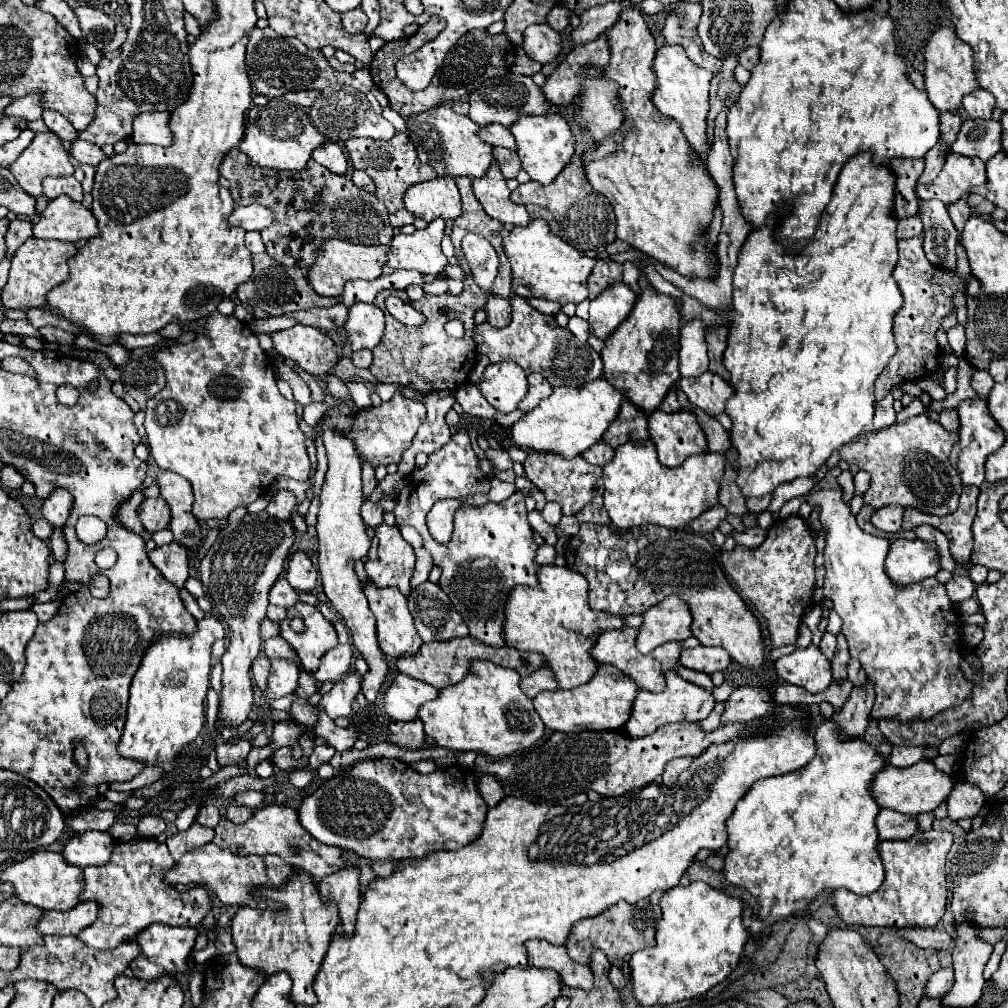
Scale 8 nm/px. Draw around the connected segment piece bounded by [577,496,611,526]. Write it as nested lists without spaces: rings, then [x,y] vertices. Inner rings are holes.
[[[595,496],[595,500],[591,500],[591,504],[587,504],[587,508],[583,508],[577,514],[577,520],[601,524],[601,526],[611,526],[611,518],[607,516],[607,510],[603,508],[603,496]]]

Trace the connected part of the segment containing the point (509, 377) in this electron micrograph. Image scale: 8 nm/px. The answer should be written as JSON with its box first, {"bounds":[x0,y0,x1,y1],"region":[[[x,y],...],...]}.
{"bounds":[479,362,527,414],"region":[[[513,362],[489,364],[481,376],[479,390],[483,398],[503,414],[509,414],[527,394],[525,372]]]}

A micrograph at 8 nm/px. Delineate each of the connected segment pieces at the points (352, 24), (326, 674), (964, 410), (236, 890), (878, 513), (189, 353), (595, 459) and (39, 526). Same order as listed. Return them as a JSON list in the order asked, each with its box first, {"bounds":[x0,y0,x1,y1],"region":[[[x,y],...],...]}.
[{"bounds":[341,8,367,34],"region":[[[355,8],[355,10],[351,10],[351,12],[341,14],[341,20],[343,20],[345,30],[351,32],[351,34],[359,34],[359,32],[363,32],[365,26],[367,26],[367,16],[365,16],[365,12],[363,12],[361,8]]]},{"bounds":[314,643,353,682],"region":[[[346,643],[335,646],[324,654],[314,676],[320,682],[337,682],[345,676],[352,665],[353,651],[351,645]]]},{"bounds":[951,398,1005,486],"region":[[[973,398],[973,400],[963,400],[957,406],[959,418],[961,418],[961,428],[959,428],[959,442],[955,444],[955,448],[951,450],[951,464],[957,466],[963,484],[971,484],[971,486],[981,486],[985,482],[985,458],[999,450],[1001,444],[1005,442],[1005,432],[999,428],[999,424],[995,424],[995,420],[989,416],[987,412],[987,402],[981,398]]]},{"bounds":[163,842,273,906],"region":[[[213,842],[203,844],[203,846],[199,846],[191,852],[183,854],[181,860],[173,868],[169,868],[163,878],[171,886],[193,882],[201,888],[207,888],[209,892],[213,892],[227,906],[253,906],[255,900],[249,896],[253,886],[273,888],[273,884],[269,882],[269,878],[265,874],[265,862],[263,862],[261,856],[243,856],[243,858],[239,858],[229,848],[221,848]]]},{"bounds":[871,504,903,532],"region":[[[891,504],[891,506],[887,506],[887,508],[875,510],[875,514],[871,516],[871,522],[873,522],[873,526],[877,526],[879,530],[897,532],[897,530],[901,530],[901,516],[903,516],[903,508]]]},{"bounds":[145,312,311,522],"region":[[[213,312],[207,322],[207,334],[199,334],[189,344],[167,346],[155,358],[165,368],[167,386],[147,400],[145,430],[149,452],[159,468],[173,470],[191,482],[195,494],[193,516],[197,522],[227,518],[237,506],[249,506],[279,476],[295,480],[309,476],[311,462],[305,448],[305,434],[295,416],[297,404],[279,394],[275,366],[245,322]]]},{"bounds":[581,442,613,466],"region":[[[599,442],[599,444],[593,444],[591,448],[587,448],[587,452],[581,454],[589,464],[597,464],[597,466],[603,466],[611,460],[613,456],[613,448],[607,444],[607,442]]]},{"bounds":[33,518,53,540],"region":[[[41,518],[41,520],[37,520],[35,524],[33,524],[33,534],[37,536],[37,538],[41,538],[41,540],[49,540],[51,538],[51,534],[53,534],[53,528]]]}]

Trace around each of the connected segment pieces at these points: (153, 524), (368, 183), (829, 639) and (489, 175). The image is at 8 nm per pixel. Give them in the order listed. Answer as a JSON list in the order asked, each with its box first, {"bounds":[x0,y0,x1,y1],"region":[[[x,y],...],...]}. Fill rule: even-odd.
[{"bounds":[139,498,171,532],"region":[[[147,498],[139,506],[139,520],[143,522],[147,532],[157,532],[165,530],[169,526],[171,514],[167,508],[167,502],[163,498]]]},{"bounds":[351,170,375,194],"region":[[[355,170],[353,172],[353,176],[351,176],[351,180],[359,186],[359,188],[363,188],[363,190],[367,190],[369,194],[375,194],[375,184],[373,184],[373,180],[365,174],[365,172],[361,172],[361,170]]]},{"bounds":[819,632,835,660],"region":[[[825,632],[825,634],[823,634],[823,640],[821,640],[819,650],[821,650],[829,660],[831,660],[831,658],[833,658],[833,654],[835,654],[835,636],[833,636],[833,634],[829,634],[829,632]]]},{"bounds":[473,164,529,226],"region":[[[491,164],[491,168],[479,180],[473,180],[473,192],[491,218],[515,226],[529,224],[529,214],[525,206],[519,206],[509,198],[511,190],[507,188],[497,164]]]}]

